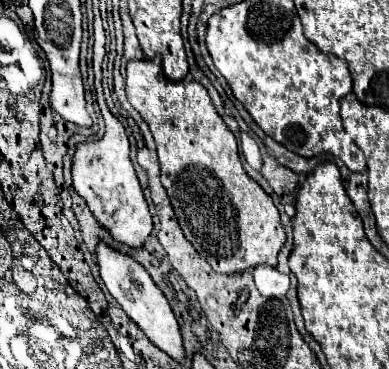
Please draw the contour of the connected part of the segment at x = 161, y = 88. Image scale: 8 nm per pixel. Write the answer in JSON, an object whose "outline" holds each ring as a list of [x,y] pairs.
{"outline":[[[160,57],[130,61],[126,65],[126,95],[130,105],[148,123],[162,169],[162,185],[170,197],[176,219],[184,237],[192,247],[210,263],[216,273],[238,273],[254,269],[258,265],[276,267],[278,251],[282,249],[286,235],[280,225],[280,213],[272,197],[244,171],[242,159],[238,155],[238,143],[234,133],[226,127],[214,109],[214,103],[204,85],[198,81],[166,81]]]}

